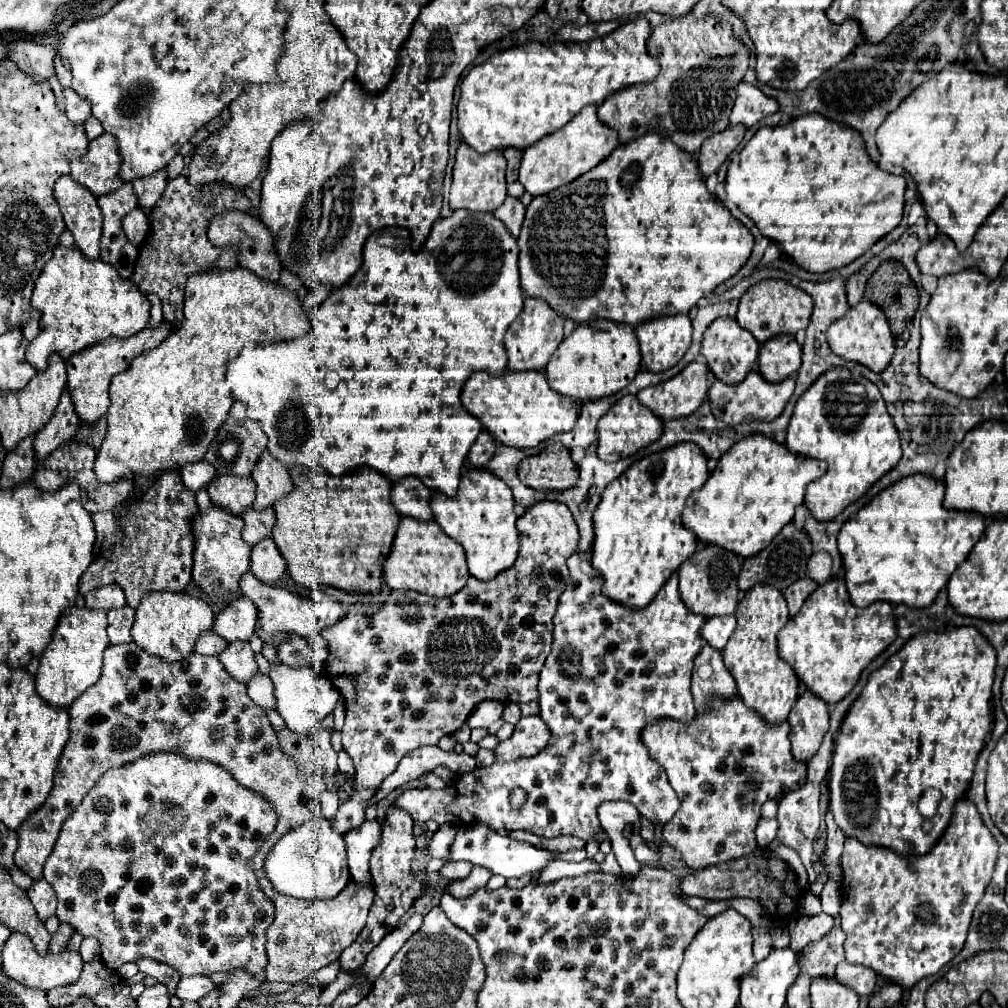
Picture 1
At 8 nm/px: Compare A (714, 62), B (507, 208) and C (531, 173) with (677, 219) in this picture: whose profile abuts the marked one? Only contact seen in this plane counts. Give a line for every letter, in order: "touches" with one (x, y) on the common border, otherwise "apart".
A: touches (662, 136)
B: touches (522, 222)
C: touches (580, 175)

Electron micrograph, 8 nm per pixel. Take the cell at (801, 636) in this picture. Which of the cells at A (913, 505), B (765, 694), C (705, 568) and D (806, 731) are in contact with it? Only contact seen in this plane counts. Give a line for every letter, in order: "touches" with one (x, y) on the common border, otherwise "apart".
A: touches (859, 606)
B: touches (779, 655)
C: apart
D: touches (818, 697)

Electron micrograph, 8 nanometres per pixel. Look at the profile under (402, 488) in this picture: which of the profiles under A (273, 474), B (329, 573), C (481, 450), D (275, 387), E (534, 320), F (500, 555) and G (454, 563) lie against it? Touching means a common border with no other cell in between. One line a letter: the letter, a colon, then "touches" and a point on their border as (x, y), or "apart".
A: apart
B: touches (392, 503)
C: apart
D: touches (418, 478)
E: apart
F: touches (430, 506)
G: touches (418, 520)

